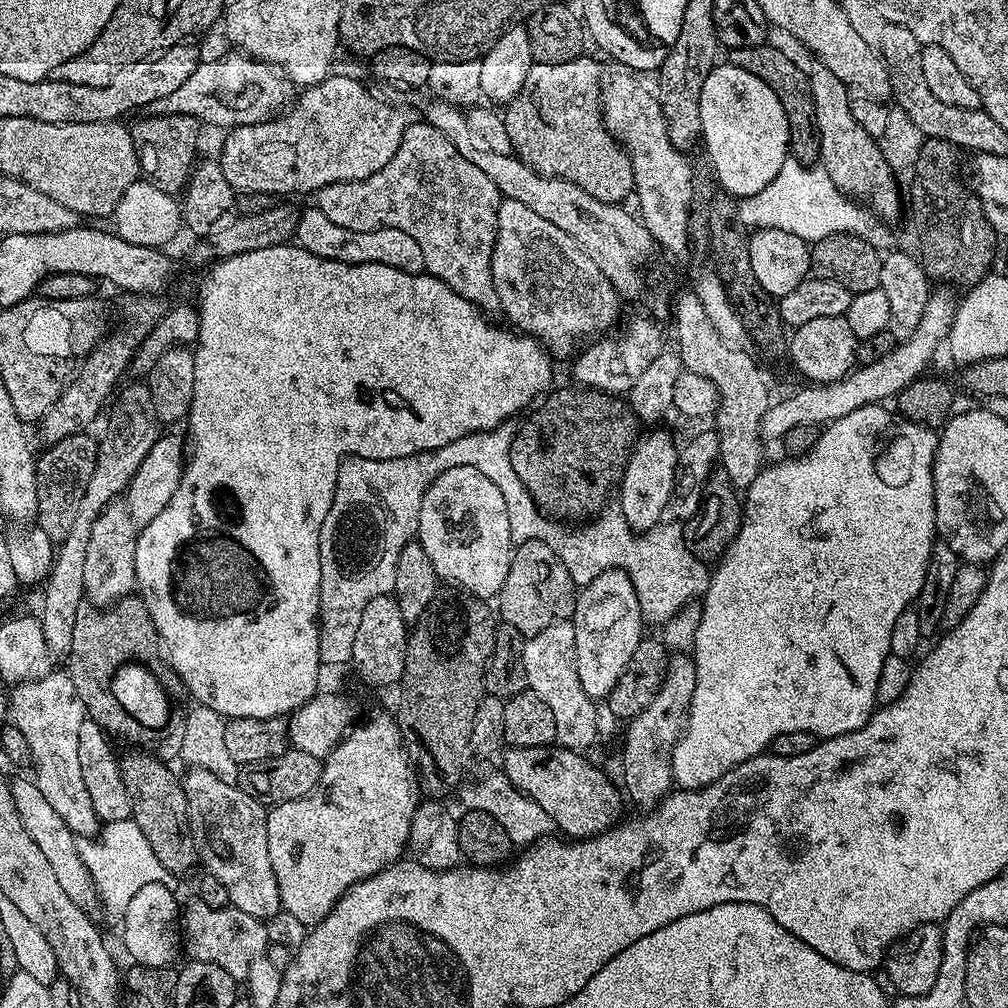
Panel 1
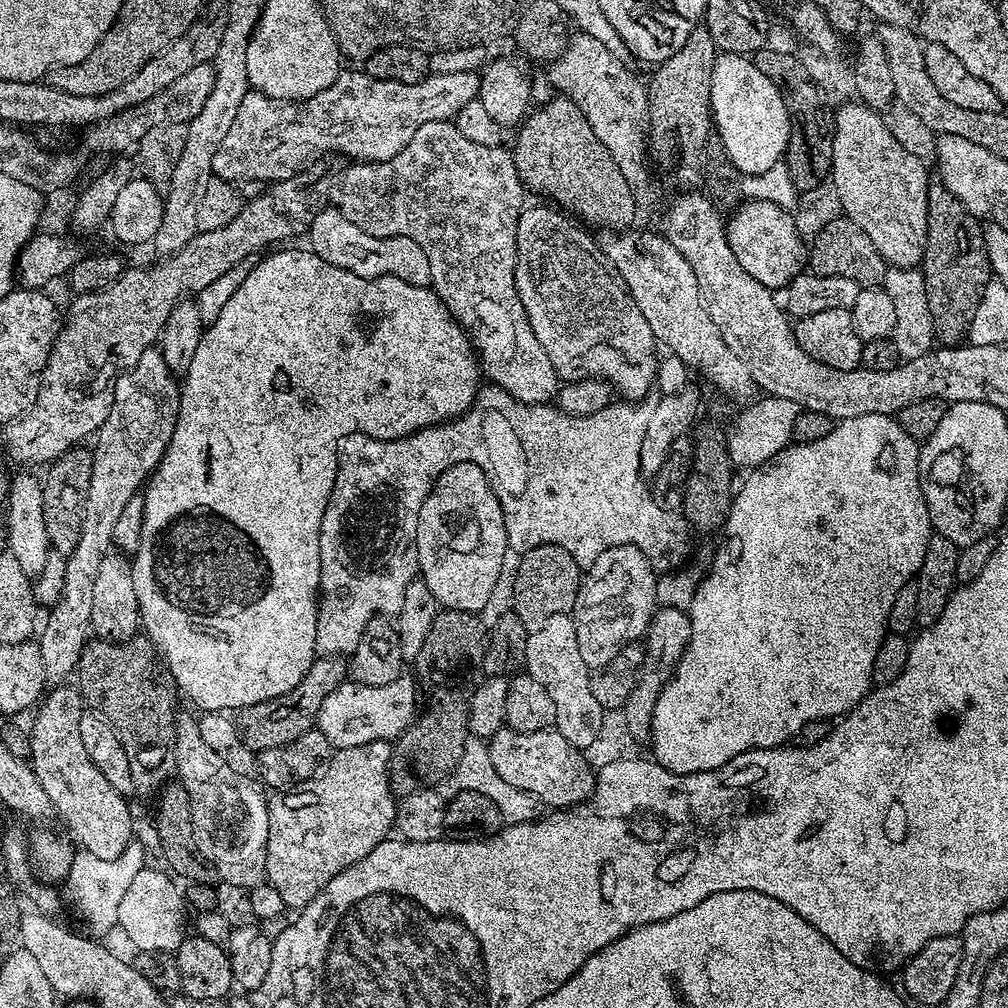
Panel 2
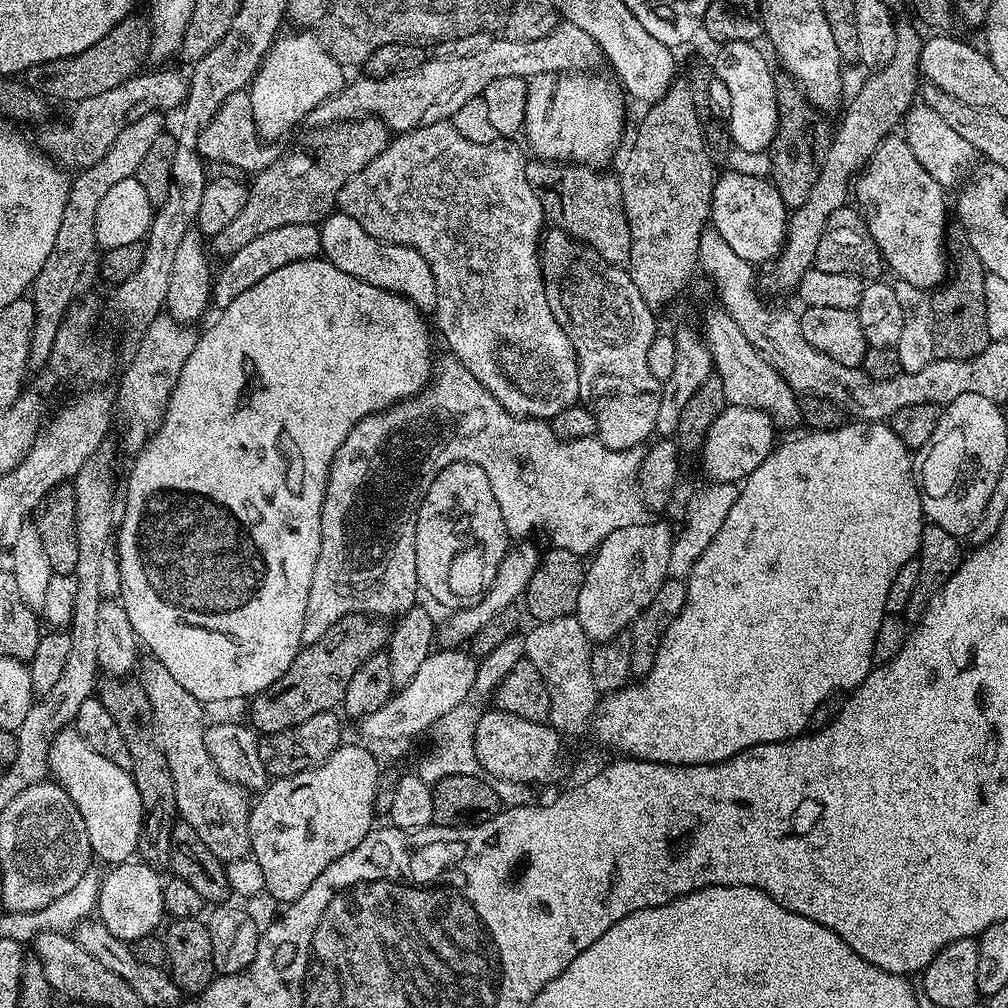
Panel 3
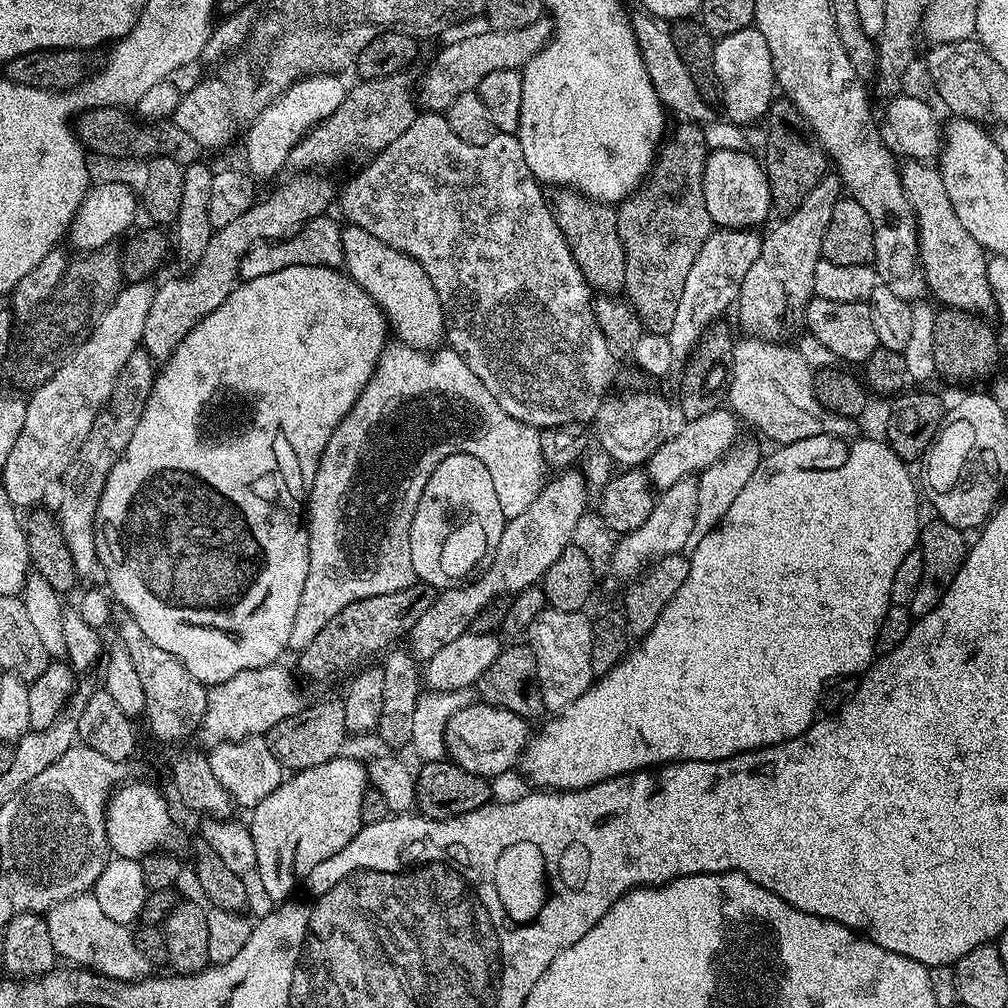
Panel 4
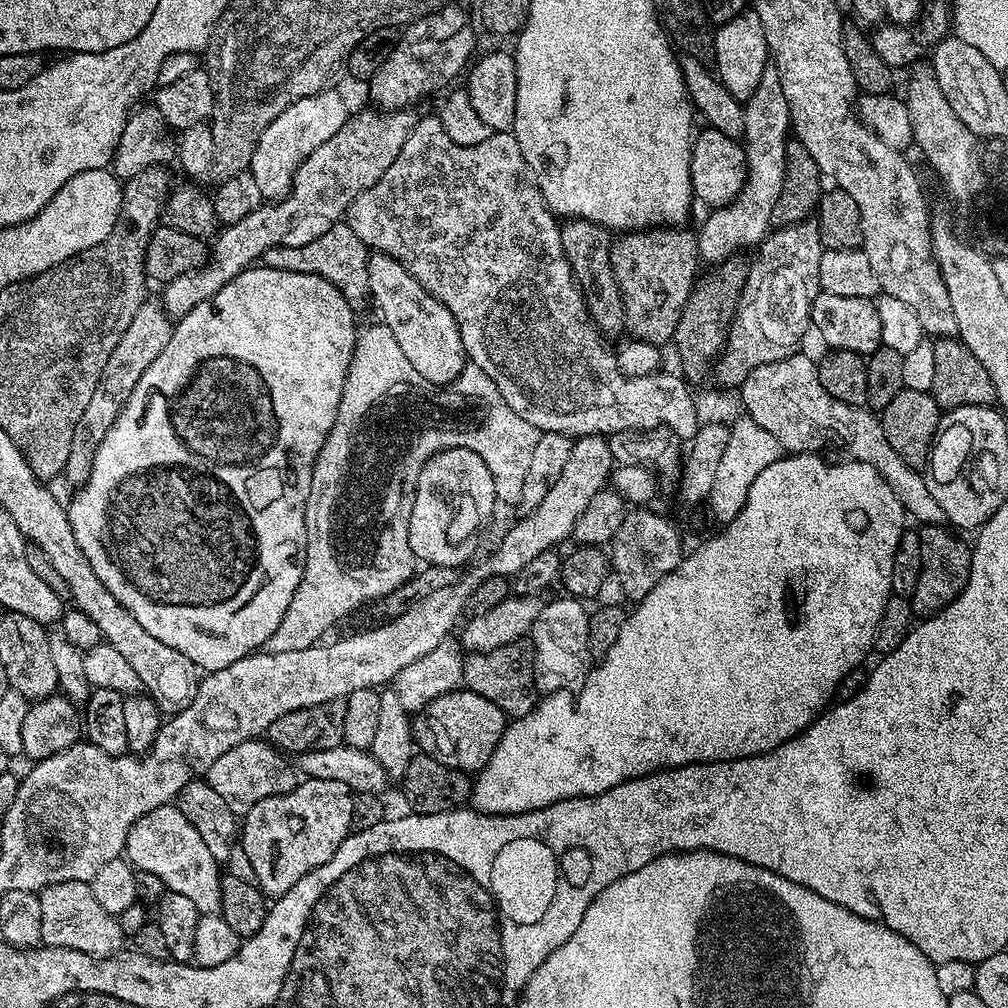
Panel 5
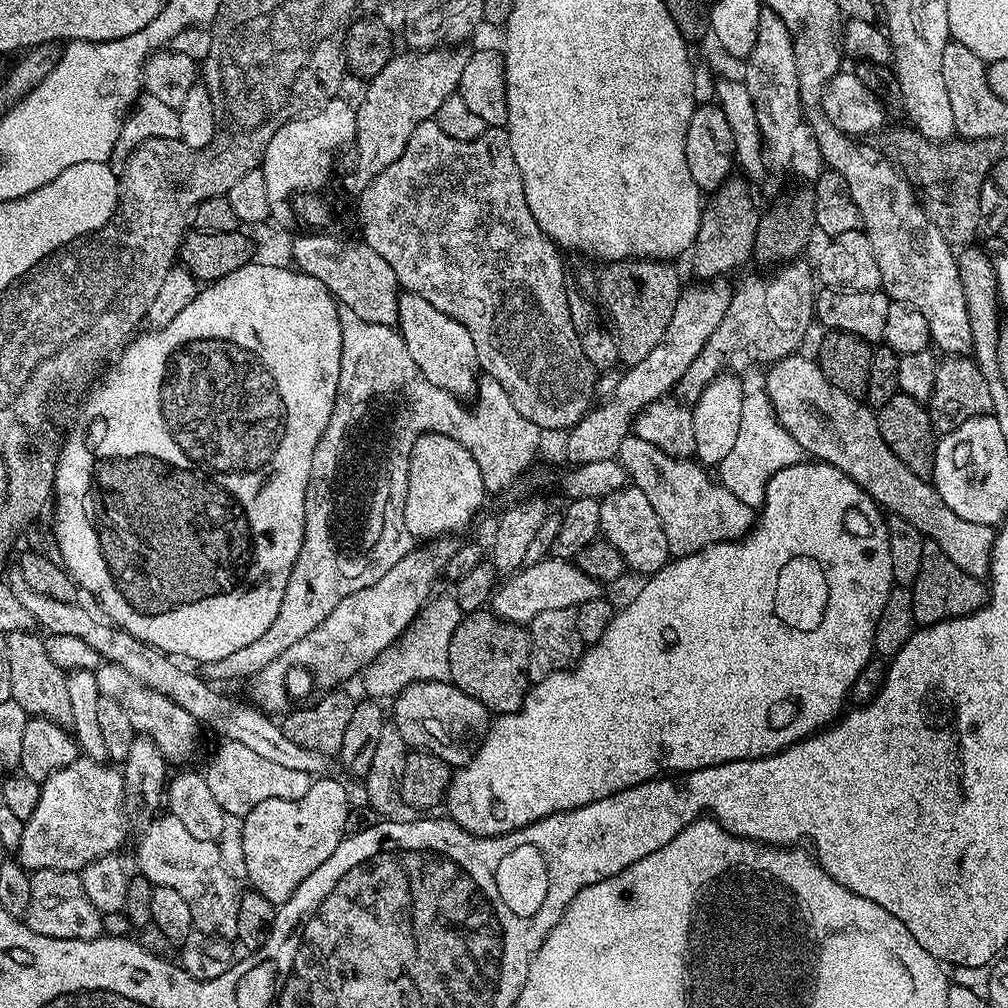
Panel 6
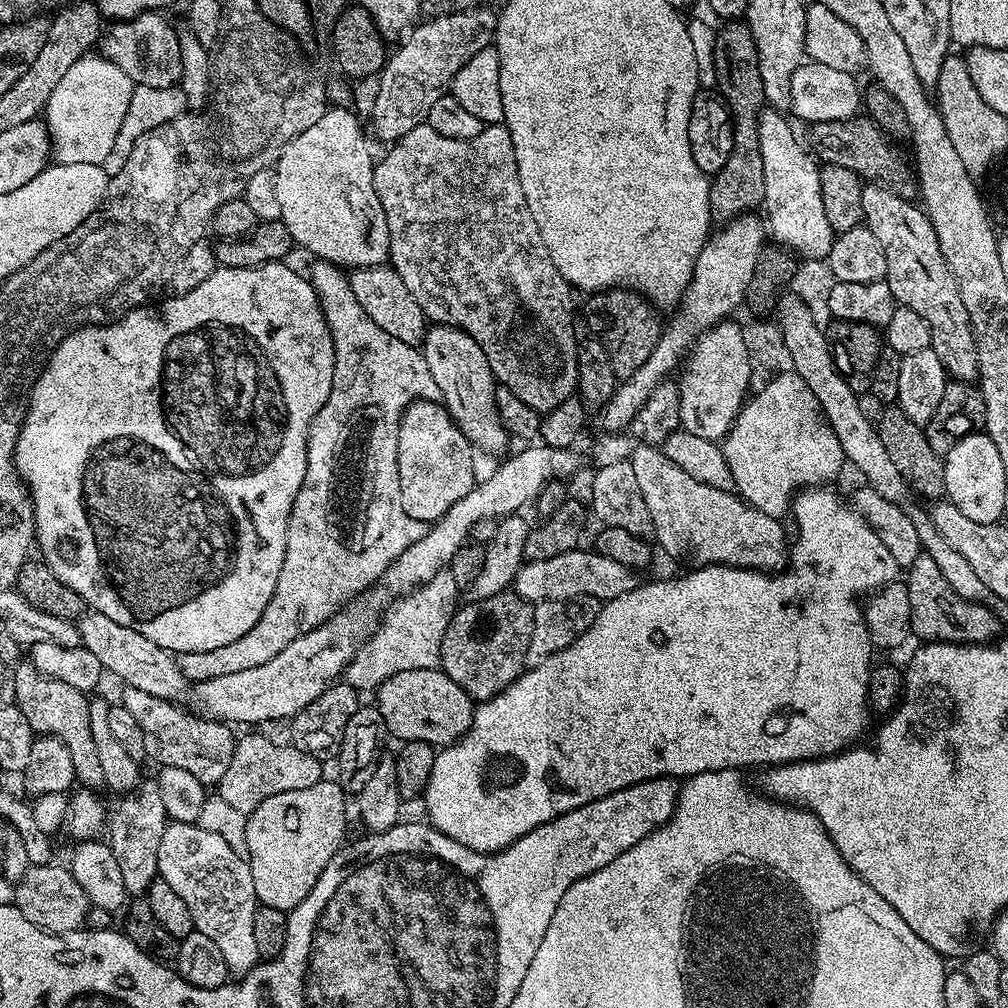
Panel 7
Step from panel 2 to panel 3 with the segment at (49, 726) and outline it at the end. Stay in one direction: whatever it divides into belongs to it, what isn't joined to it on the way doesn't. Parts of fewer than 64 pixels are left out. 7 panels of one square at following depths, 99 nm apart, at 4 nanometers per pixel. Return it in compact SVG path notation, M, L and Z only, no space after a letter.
M75 727L63 728L50 746L48 771L55 783L62 785L86 822L86 834L90 838L92 855L97 861L105 860L108 866L127 864L137 855L144 830L144 807L138 786L132 780L131 771L114 766L110 758L102 758L76 732Z

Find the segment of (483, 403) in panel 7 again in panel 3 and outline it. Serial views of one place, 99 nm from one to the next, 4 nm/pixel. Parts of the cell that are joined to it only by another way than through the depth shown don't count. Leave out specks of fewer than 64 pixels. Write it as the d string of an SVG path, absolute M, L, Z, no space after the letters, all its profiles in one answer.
M339 210L329 212L319 225L319 230L323 259L338 266L338 270L362 282L370 282L370 286L378 286L387 292L405 296L412 305L425 314L435 309L434 274L430 270L430 262L426 262L426 258L422 258L418 250L401 244L388 244L384 240L366 234L366 230L362 230L362 226L354 222L354 218Z

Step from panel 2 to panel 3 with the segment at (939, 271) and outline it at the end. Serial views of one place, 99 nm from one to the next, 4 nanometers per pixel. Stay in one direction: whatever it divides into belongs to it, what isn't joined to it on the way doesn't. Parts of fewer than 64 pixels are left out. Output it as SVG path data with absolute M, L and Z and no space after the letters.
M949 227L946 248L951 256L950 275L939 289L931 293L934 306L934 350L937 360L961 360L974 358L986 350L990 343L986 330L986 275L978 254L970 246L964 229Z

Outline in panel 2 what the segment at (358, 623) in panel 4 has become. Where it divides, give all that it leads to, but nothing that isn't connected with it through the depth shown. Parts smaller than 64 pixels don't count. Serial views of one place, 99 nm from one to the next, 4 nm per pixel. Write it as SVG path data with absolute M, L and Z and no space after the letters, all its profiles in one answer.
M320 656L312 661L310 670L286 694L278 698L270 698L262 702L248 704L235 713L234 723L242 742L252 751L259 754L262 750L270 750L274 746L286 746L286 742L294 742L304 732L313 731L322 702L339 684L346 680L346 664L339 656Z

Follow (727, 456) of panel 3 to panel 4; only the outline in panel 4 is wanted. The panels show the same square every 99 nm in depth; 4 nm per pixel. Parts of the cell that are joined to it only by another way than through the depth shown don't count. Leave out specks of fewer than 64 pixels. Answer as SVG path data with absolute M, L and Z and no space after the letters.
M727 407L716 408L710 414L702 414L702 418L687 421L677 436L657 447L656 453L650 457L646 465L648 480L653 489L663 490L674 486L674 482L682 482L704 472L712 464L717 464L722 457L736 447L741 421L735 412Z

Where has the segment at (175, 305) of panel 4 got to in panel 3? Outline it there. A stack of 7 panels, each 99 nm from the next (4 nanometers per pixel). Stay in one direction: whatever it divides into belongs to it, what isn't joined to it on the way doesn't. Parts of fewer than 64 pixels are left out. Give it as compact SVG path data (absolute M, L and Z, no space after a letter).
M161 314L139 333L136 353L120 378L120 393L117 391L114 396L119 423L120 420L124 423L124 448L131 454L139 453L164 421L174 386L178 386L178 374L182 374L182 366L192 357L198 339L197 329L194 329L178 323L173 316Z

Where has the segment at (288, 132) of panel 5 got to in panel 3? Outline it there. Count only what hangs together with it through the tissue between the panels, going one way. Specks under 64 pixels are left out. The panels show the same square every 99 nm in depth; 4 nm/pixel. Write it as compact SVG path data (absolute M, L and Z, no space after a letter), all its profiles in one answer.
M291 30L277 35L268 48L264 60L261 61L256 74L252 78L248 97L252 103L254 122L260 135L265 141L276 142L279 136L284 136L295 124L304 124L308 115L315 110L319 104L329 100L335 92L339 92L346 83L344 77L345 69L333 58L331 52L322 46L322 42L313 32L307 30Z

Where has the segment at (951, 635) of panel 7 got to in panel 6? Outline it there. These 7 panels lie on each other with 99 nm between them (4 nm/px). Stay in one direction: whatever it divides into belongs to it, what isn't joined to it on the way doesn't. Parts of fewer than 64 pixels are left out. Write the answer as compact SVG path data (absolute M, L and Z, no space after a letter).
M925 540L922 550L922 570L918 570L918 578L910 585L912 609L916 624L927 626L943 620L951 620L954 616L968 616L983 608L990 599L990 588L981 577L966 574L966 570L958 570L946 554L934 541Z

